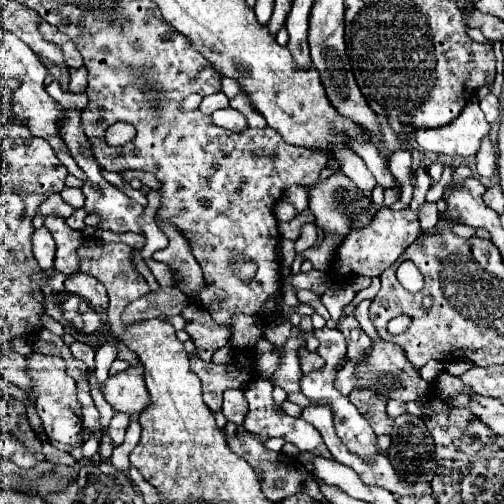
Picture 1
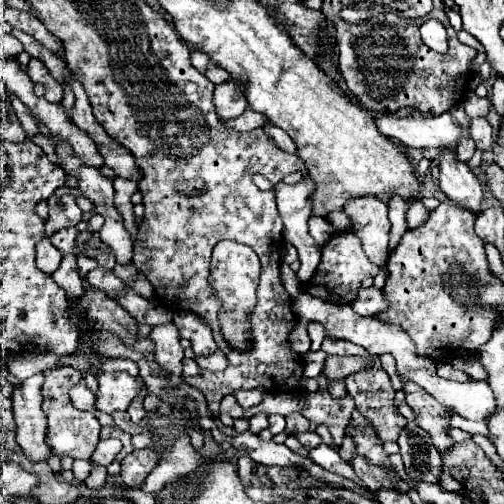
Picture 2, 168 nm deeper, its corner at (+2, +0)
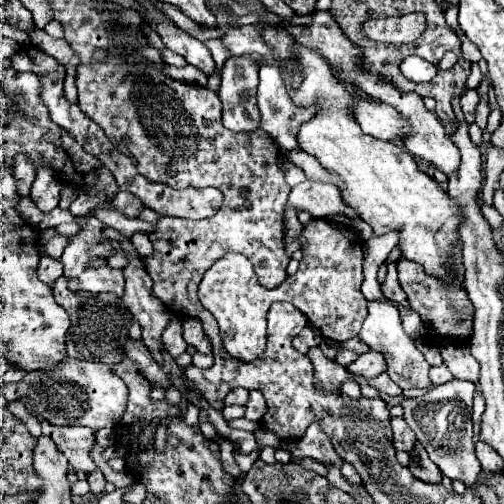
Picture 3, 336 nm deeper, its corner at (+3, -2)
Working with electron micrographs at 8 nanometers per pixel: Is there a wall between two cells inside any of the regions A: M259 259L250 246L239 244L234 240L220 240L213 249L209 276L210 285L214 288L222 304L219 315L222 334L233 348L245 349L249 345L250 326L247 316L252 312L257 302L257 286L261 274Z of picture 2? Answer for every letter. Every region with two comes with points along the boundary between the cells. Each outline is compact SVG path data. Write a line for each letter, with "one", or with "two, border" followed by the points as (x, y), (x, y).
A: one

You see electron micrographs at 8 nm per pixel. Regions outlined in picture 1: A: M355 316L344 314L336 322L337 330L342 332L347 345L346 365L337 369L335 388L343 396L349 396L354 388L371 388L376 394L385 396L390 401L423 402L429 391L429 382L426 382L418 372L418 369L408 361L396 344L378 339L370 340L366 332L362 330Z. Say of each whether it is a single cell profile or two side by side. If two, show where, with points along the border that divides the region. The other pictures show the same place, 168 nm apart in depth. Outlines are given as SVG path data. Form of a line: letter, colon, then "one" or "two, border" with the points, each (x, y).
A: two, border (373, 341), (370, 344), (370, 349), (360, 361), (356, 362), (347, 359)

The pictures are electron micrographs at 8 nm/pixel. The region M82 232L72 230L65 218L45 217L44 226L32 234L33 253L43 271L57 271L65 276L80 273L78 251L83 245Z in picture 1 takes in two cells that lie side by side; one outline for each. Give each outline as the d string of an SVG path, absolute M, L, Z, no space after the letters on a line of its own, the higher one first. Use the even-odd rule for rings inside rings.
M56 215L46 216L44 227L49 228L56 243L53 271L60 272L65 276L80 273L80 258L77 249L83 245L82 232L72 230L66 224L65 218L59 218Z
M41 226L32 234L33 253L43 271L53 272L56 243L48 227Z

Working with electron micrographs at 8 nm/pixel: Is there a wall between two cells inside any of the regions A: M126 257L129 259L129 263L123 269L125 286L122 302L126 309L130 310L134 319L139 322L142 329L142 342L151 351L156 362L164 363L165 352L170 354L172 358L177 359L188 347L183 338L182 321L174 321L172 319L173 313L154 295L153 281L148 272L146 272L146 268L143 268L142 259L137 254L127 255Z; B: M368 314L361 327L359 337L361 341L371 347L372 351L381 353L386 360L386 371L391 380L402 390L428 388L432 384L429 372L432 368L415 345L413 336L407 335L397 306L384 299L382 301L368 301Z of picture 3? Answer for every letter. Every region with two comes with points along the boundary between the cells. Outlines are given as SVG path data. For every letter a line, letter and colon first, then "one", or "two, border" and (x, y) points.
A: two, border (171, 318), (161, 335), (165, 351)
B: one

